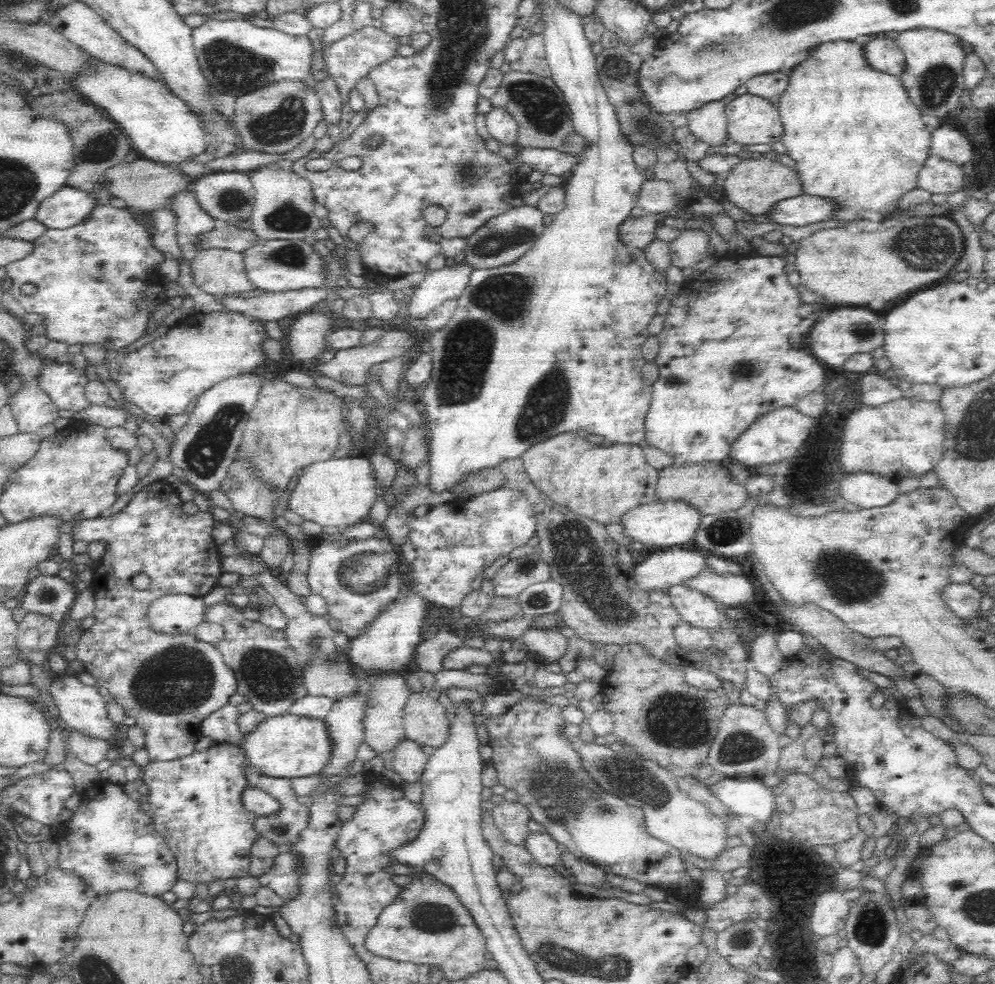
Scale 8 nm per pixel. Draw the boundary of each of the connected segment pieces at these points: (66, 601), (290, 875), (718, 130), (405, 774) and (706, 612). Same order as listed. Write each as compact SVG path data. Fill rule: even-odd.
M40 574L25 587L19 598L19 607L25 613L36 613L50 617L58 625L66 622L70 608L77 598L77 590L69 580L58 576Z
M279 853L270 871L258 877L261 886L271 888L283 902L298 896L298 880L305 874L302 859L292 853Z
M710 102L697 110L685 114L690 133L708 147L723 146L729 143L727 134L726 105Z
M402 739L391 751L394 752L394 770L400 774L401 780L404 783L418 782L429 759L422 747L413 740Z
M677 585L670 586L666 593L670 595L672 605L681 621L686 621L687 624L710 633L727 626L726 620L718 613L716 602L702 592Z

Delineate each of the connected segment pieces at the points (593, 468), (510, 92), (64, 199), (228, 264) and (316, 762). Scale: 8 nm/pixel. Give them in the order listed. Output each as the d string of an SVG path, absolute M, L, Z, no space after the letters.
M563 432L533 444L519 457L527 477L548 498L556 504L568 507L572 512L591 518L604 526L618 524L626 512L656 500L655 488L660 471L646 462L644 451L639 444L614 443L612 446L602 446L601 444L594 446L588 440L580 438L577 432Z
M510 70L503 74L496 94L489 101L492 103L492 108L506 109L518 124L516 145L518 149L542 148L563 151L564 138L574 133L564 94L550 77L542 77L522 70Z
M64 187L46 198L34 218L46 227L63 230L80 224L96 206L96 195L74 187Z
M206 249L190 260L194 283L217 299L254 292L256 286L248 279L244 254L232 250Z
M284 714L267 718L251 734L240 742L246 760L258 768L260 775L276 778L302 778L314 776L328 764L332 756L332 741L328 737L325 720L306 718L294 714Z

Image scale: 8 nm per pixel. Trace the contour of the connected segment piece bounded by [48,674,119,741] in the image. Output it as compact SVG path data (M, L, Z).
M50 674L50 677L49 693L58 707L60 719L68 725L69 729L94 736L95 738L102 738L106 741L116 734L119 724L114 724L108 718L106 709L107 702L100 688L94 685L88 686L83 684L77 675L56 677L56 675Z

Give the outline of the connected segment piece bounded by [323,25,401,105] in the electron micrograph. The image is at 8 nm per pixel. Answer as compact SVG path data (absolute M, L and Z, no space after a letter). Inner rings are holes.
M368 25L363 26L354 34L342 38L342 40L334 42L330 48L326 48L323 51L324 69L334 79L335 85L339 90L342 105L349 104L349 95L352 90L356 90L358 80L368 77L372 69L382 64L382 62L388 62L394 56L398 56L400 45L398 37L384 32L382 28Z

